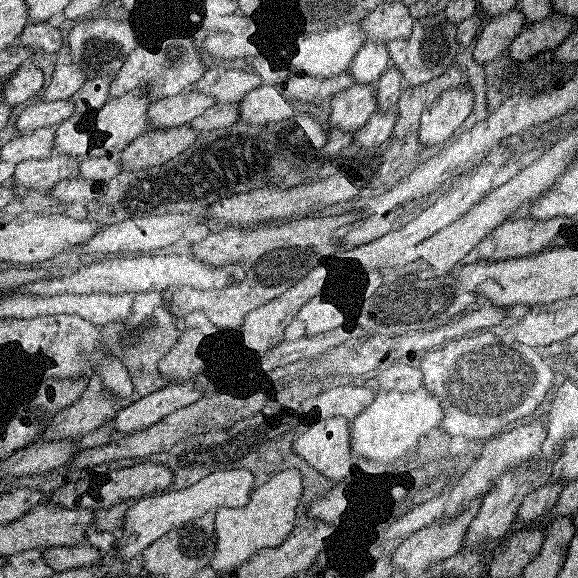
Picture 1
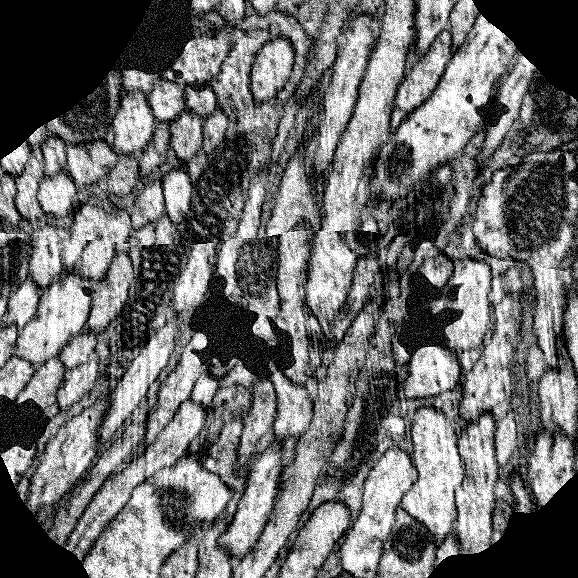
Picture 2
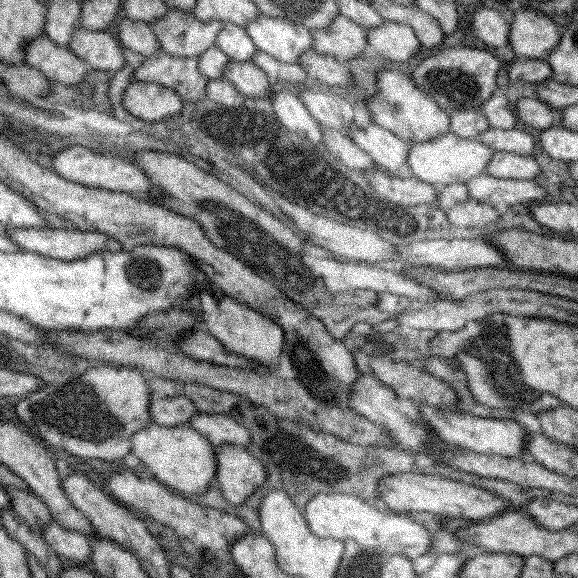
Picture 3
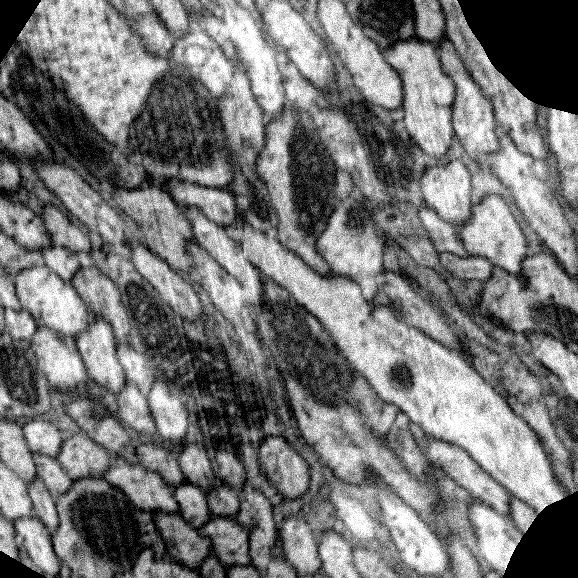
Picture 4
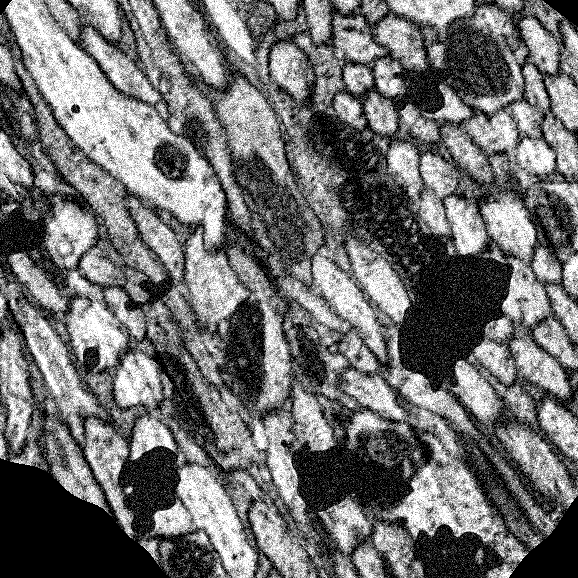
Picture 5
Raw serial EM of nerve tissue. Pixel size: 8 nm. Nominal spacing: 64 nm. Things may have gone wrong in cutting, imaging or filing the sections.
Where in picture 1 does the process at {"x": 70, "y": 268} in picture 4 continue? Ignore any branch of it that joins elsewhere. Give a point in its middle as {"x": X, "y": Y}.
{"x": 100, "y": 170}

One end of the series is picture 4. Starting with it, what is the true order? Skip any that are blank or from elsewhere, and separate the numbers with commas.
4, 5, 3, 2, 1

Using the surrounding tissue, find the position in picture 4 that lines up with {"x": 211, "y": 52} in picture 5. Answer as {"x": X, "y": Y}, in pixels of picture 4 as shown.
{"x": 369, "y": 488}

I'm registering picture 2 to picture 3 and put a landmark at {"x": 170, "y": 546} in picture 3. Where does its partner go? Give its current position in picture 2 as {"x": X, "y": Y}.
{"x": 534, "y": 361}

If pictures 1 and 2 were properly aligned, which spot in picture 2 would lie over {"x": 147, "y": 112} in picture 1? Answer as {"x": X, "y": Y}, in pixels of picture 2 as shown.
{"x": 83, "y": 264}

